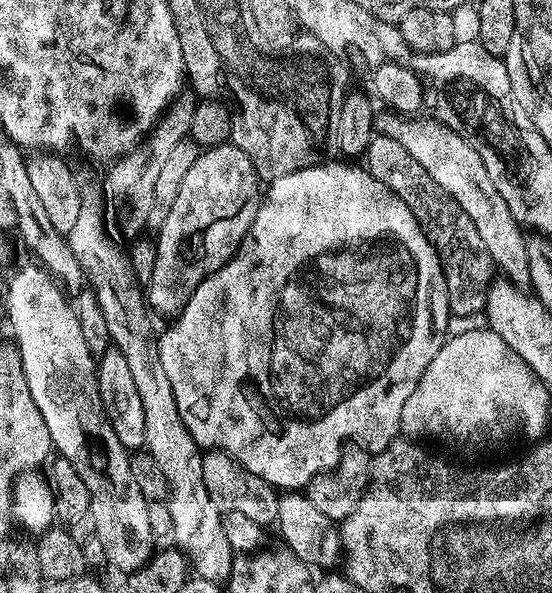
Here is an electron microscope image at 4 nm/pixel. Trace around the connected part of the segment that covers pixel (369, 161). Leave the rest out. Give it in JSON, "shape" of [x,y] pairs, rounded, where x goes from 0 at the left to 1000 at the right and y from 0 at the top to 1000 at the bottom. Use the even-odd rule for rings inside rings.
{"shape":[[[694,224],[678,226],[661,253],[658,275],[668,293],[679,297],[745,356],[777,401],[806,464],[815,526],[822,533],[870,533],[879,521],[879,497],[886,492],[889,440],[871,415],[868,393],[861,393],[861,379],[853,379],[853,366],[832,352],[832,346],[808,322],[795,319],[781,292],[774,292],[774,285],[766,285],[766,278],[759,278],[759,272],[752,272],[752,265],[745,265],[745,258],[737,258],[737,251],[716,238],[716,231],[701,231]]]}

